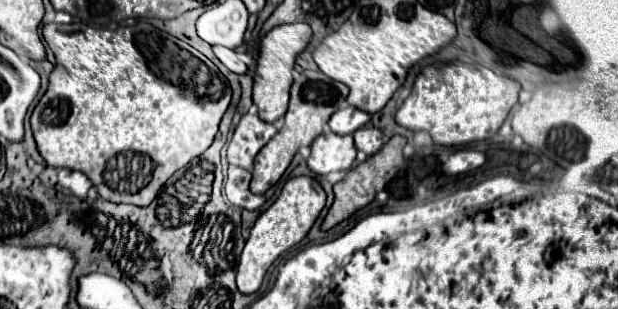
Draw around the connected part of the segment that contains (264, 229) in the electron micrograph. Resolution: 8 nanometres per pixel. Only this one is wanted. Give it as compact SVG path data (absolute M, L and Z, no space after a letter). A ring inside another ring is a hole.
M292 177L284 183L280 197L258 217L244 245L238 273L236 273L236 285L240 293L258 291L268 267L274 263L274 259L280 253L284 253L286 249L290 249L292 245L300 243L306 237L316 217L320 215L324 203L326 203L326 193L314 177Z

